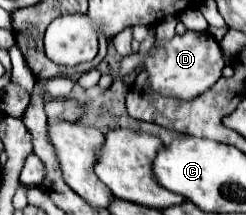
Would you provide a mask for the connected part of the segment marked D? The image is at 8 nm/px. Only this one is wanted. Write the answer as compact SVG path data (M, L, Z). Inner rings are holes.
M186 31L182 37L176 35L172 41L158 47L156 53L146 59L144 69L150 73L150 87L154 91L186 101L212 87L222 77L224 65L226 63L222 59L222 49L208 31Z

